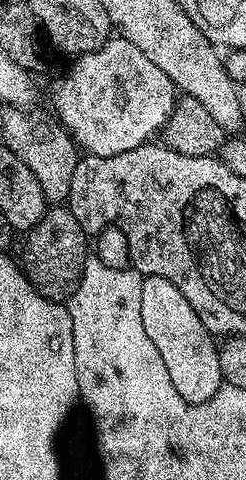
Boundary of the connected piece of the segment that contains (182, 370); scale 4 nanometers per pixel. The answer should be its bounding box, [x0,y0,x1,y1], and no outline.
[142,277,222,404]

